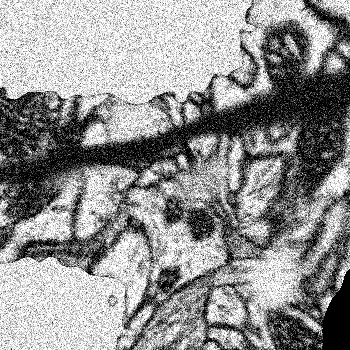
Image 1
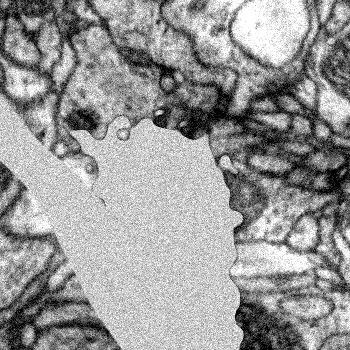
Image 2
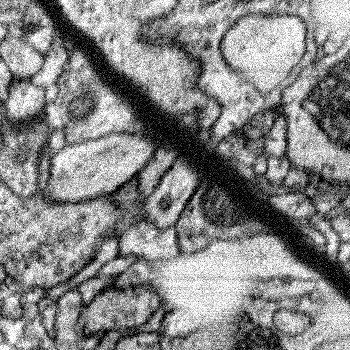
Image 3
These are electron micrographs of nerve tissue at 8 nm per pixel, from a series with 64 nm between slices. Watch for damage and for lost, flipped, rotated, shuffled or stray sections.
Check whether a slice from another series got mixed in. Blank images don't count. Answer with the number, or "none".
none

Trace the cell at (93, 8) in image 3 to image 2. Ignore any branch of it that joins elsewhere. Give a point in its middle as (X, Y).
(137, 24)

